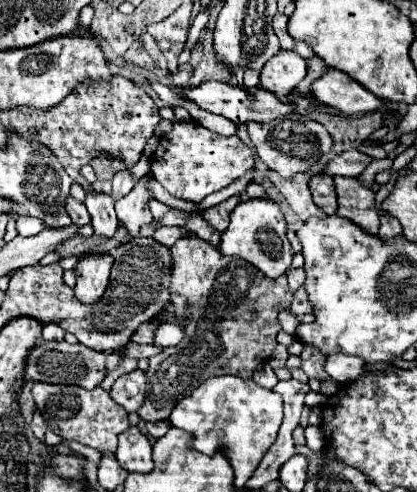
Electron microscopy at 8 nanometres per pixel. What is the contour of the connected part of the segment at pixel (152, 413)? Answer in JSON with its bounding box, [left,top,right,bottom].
[138,237,292,423]

